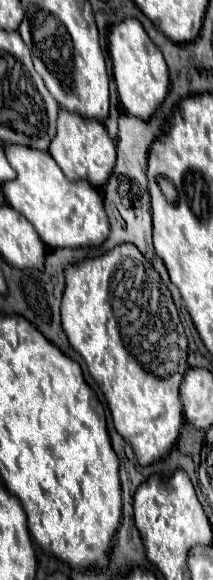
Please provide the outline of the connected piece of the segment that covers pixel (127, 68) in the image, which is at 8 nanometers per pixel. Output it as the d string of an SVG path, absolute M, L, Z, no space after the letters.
M126 18L120 24L116 24L108 36L108 42L110 42L112 72L114 72L118 96L120 96L124 110L140 120L150 120L156 108L164 102L168 88L170 88L168 68L166 68L160 48L152 44L142 24L134 18Z

